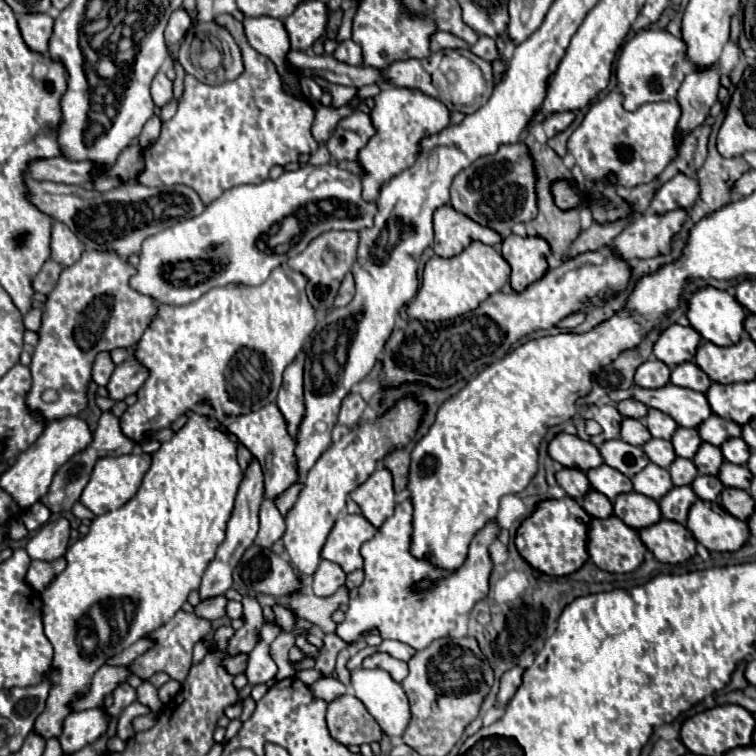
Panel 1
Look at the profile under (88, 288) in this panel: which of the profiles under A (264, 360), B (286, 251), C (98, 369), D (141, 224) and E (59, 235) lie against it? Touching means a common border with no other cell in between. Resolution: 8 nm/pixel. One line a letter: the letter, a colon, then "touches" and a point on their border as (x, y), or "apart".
A: touches (146, 327)
B: touches (139, 291)
C: touches (93, 358)
D: touches (108, 251)
E: touches (75, 262)

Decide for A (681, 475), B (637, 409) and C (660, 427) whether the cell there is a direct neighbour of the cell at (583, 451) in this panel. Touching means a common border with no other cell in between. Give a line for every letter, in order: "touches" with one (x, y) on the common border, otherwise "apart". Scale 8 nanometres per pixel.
A: apart
B: apart
C: apart

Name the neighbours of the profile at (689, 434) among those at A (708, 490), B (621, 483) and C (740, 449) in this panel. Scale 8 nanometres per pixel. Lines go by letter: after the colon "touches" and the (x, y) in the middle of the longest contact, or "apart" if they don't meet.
A: apart
B: apart
C: apart

